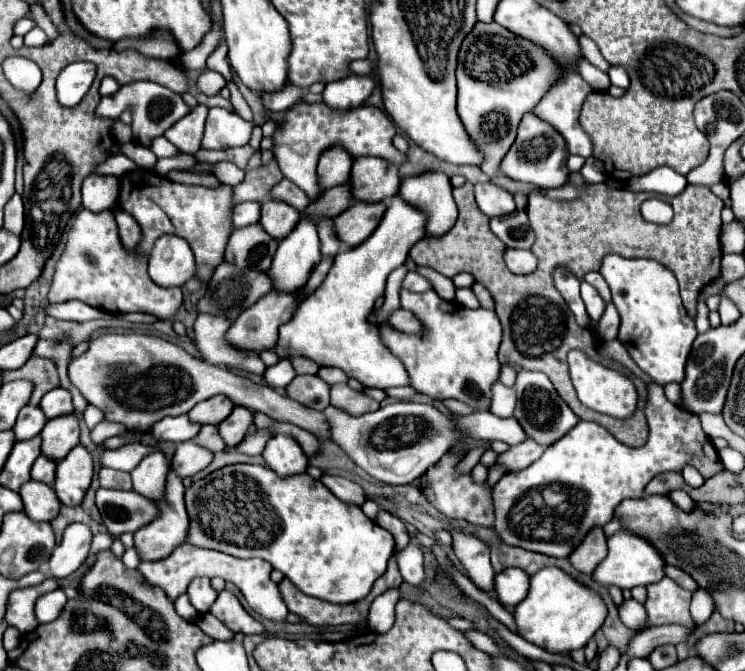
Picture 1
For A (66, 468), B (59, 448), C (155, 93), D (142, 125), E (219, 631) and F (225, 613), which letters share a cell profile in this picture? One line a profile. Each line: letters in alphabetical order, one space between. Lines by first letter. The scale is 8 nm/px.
A
B
C D
E
F

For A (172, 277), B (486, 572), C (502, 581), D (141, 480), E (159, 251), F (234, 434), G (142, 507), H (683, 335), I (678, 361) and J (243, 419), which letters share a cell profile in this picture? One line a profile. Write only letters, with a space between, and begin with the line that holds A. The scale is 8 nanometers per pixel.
A E
B
C
D
F J
G
H I

